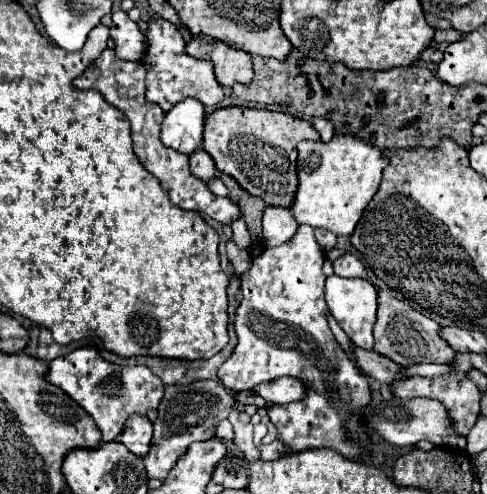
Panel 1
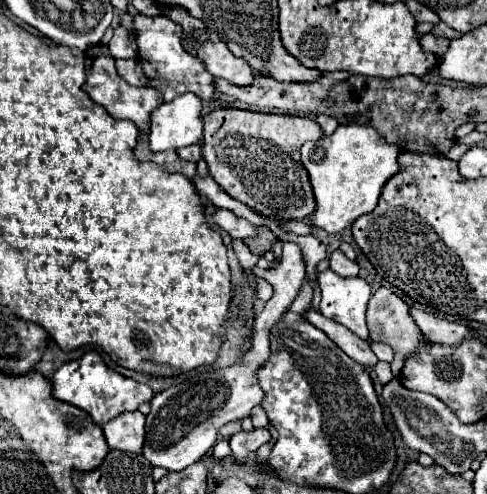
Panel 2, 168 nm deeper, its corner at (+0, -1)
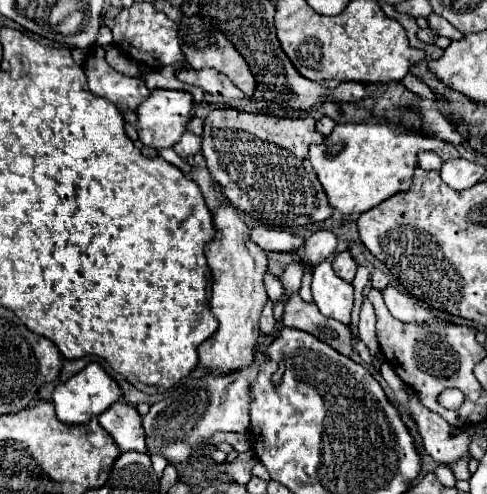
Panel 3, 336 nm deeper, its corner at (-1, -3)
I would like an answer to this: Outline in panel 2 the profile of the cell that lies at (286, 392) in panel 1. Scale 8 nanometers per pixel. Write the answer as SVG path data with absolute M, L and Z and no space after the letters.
M285 242L281 258L283 260L275 270L259 270L259 268L255 270L257 276L265 278L273 286L275 294L265 304L263 312L257 314L255 318L253 346L243 356L243 362L239 366L229 366L229 368L213 368L213 366L197 368L199 376L183 380L153 396L151 412L147 414L147 424L145 424L147 436L143 446L143 456L153 466L161 466L167 472L179 472L195 464L209 452L211 446L215 446L217 432L223 424L231 420L243 420L245 416L249 416L251 408L259 404L261 398L265 398L265 392L257 384L255 370L269 358L269 330L273 322L277 322L285 312L285 306L289 306L295 300L301 282L305 278L305 260L297 244Z

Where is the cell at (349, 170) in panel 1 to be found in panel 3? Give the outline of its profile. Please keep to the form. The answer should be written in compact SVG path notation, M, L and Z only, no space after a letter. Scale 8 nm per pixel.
M336 124L322 144L310 146L310 162L322 182L330 206L340 214L360 216L386 198L406 192L418 166L418 154L430 150L432 138L398 134L384 124Z

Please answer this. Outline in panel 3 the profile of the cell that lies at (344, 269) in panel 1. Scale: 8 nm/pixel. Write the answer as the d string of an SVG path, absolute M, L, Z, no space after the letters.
M348 252L336 254L336 258L334 258L334 262L332 262L332 268L334 268L334 272L336 272L342 280L346 280L346 282L352 282L354 276L356 276L356 262L352 260L352 256L350 256Z

